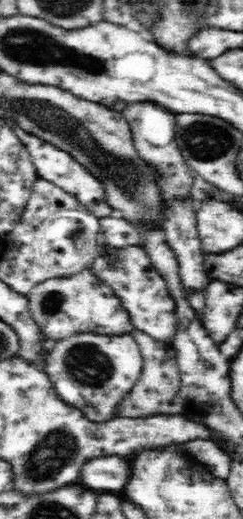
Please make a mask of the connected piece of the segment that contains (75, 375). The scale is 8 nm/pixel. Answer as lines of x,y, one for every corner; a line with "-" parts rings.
75,333
50,342
43,371
52,381
57,396
70,406
80,409
91,421
113,418
116,406
127,397
129,389
141,375
142,355
132,333

